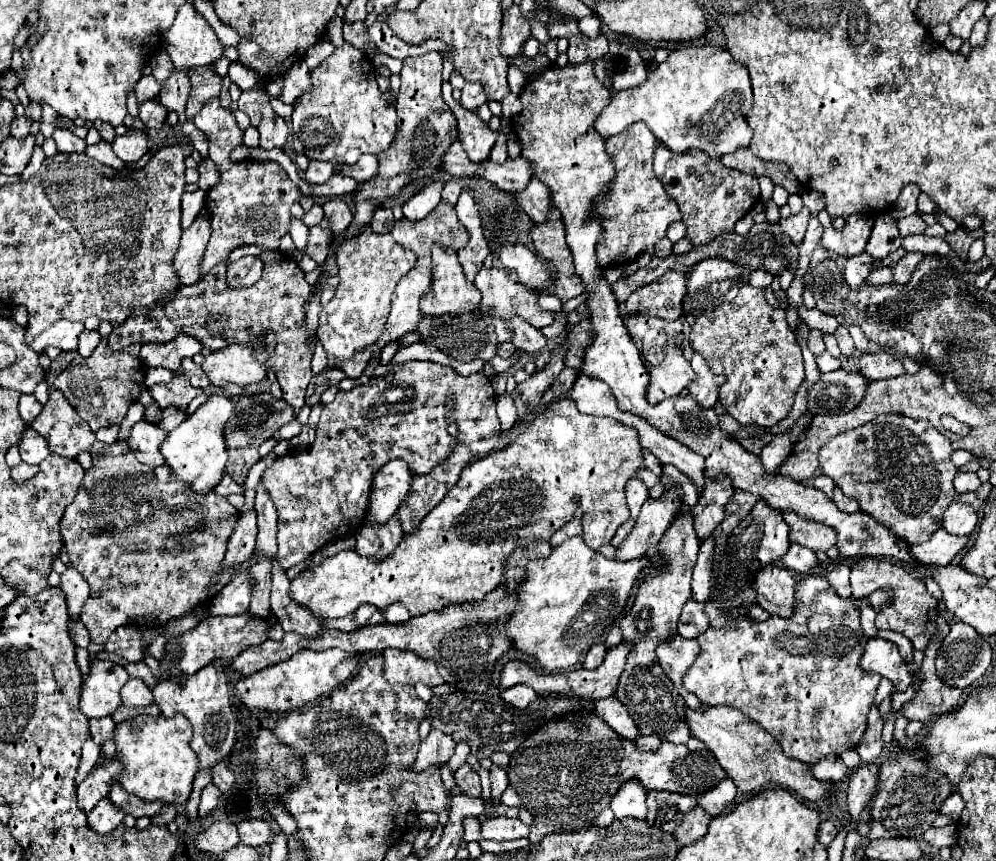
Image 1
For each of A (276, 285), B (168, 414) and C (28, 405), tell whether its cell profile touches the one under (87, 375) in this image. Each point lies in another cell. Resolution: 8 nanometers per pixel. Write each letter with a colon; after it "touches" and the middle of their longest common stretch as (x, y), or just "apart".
A: touches (121, 348)
B: apart
C: apart

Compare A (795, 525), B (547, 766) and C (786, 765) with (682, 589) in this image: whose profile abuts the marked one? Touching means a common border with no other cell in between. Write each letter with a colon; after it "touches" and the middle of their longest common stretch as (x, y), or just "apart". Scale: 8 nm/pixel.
A: apart
B: touches (674, 743)
C: touches (688, 722)

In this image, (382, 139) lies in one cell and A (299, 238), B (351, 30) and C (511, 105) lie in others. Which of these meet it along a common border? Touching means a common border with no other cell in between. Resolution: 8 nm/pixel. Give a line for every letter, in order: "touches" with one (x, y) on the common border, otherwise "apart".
A: apart
B: touches (357, 48)
C: apart

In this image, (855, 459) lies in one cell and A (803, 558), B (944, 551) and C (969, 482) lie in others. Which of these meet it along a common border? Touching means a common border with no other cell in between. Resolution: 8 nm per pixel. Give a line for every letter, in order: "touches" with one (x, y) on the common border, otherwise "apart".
A: apart
B: touches (925, 540)
C: touches (953, 482)

